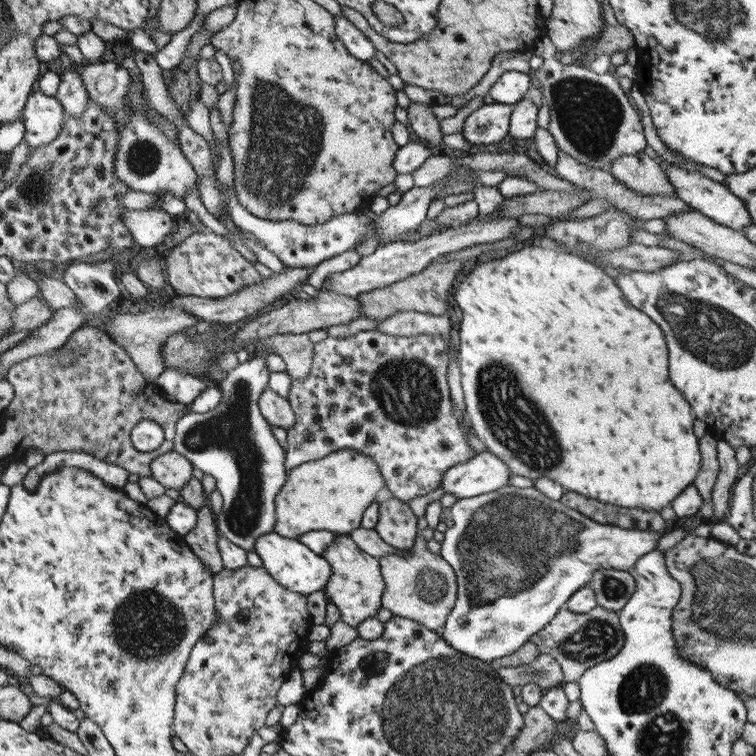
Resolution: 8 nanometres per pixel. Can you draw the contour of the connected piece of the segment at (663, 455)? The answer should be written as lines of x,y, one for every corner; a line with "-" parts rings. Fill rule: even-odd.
527,245
521,250
517,250
512,253
508,253
502,258
495,258
488,260
487,262
475,262
472,261
469,265
469,271
464,280
460,282
460,286
454,291
454,299
458,302
460,309
462,309
462,324
460,324
460,348
459,348
459,363
460,373
462,374
461,385
464,392
464,402
466,416
470,423
470,428
473,430
473,434
484,444
485,450
495,454
501,461
504,461
512,474
518,474
518,476
524,476
524,478
530,478
536,480
537,478
549,478
555,480
558,484
561,484
566,490
577,492
578,494
587,496
599,500
600,502
610,502
611,505
618,505
626,508
644,509
649,511
658,511
664,506
671,504
671,502
688,486
692,485
696,478
697,472
700,470
702,464
702,457
700,457
699,440
695,436
692,426
694,424
695,415
692,412
690,404
682,398
682,394
672,386
670,378
668,378
668,352
666,352
666,340
662,336
662,330
640,310
632,308
632,304
628,304
628,300
624,298
624,294
620,292
620,287
617,285
614,277
611,276
600,265
587,261
583,257
579,257
576,254
564,251
557,251
556,249
545,248
536,245
-
532,412
540,414
542,420
532,420

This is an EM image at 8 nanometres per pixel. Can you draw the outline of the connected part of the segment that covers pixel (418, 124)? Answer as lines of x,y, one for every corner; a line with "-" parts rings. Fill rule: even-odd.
410,101
407,108
407,117
410,128
414,134
434,146
442,146
443,133
440,131
440,122
434,117
431,106
428,103

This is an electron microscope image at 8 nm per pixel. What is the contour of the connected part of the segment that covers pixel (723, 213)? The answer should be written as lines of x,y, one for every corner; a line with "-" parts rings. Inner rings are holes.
660,157
656,160
659,161
661,167
665,170
671,185
675,188
675,194
684,200
686,204
689,204
693,210
701,212
704,216
714,220
714,222
737,231
743,232
746,226
753,223
744,202
737,196
734,196
725,184
718,183
706,177
700,171
687,171
676,164
664,165
665,162

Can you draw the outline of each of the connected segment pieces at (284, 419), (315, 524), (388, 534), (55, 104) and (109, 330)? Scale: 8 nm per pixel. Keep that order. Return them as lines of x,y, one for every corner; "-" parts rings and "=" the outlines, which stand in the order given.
266,387
258,399
262,416
270,425
289,431
296,424
296,417
287,397
280,396
270,387
=
350,449
300,464
288,471
286,482
276,495
276,522
272,531
289,539
317,530
348,535
361,526
364,511
375,502
384,486
384,477
374,459
=
393,497
379,504
379,519
374,530
386,544
401,552
415,545
419,531
416,522
410,505
=
37,91
27,98
21,115
26,132
24,140
34,150
56,141
66,122
63,106
56,97
=
115,307
111,309
106,320
104,320
104,332
114,343
117,343
125,350
128,357
136,364
138,370
140,370
140,373
149,382
153,383
154,380
158,379
158,376
166,370
166,367
164,367
164,357
162,357
162,352
164,352
163,345
166,344
166,340
170,338
174,332
186,330
192,326
198,325
200,322
204,321
200,321
198,317
188,315
188,313
184,313
184,311
170,307
164,307
158,310
151,310
149,312
138,314
131,314
119,307

